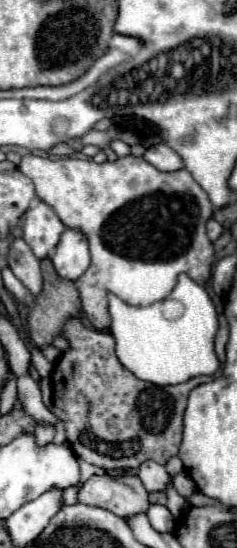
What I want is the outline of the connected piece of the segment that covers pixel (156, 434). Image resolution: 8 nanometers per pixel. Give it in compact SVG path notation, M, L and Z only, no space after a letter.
M70 317L64 323L62 335L68 341L68 349L60 355L50 375L52 413L64 425L70 449L82 461L102 469L138 469L148 459L164 465L176 455L182 441L186 399L196 385L158 387L136 379L118 361L114 337L84 327L78 317Z

